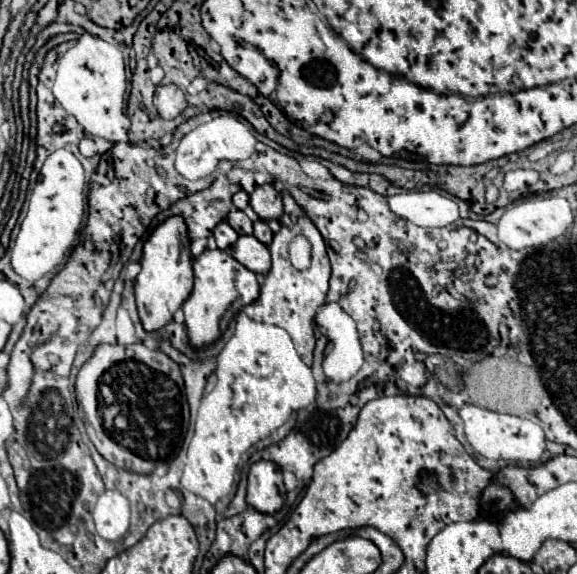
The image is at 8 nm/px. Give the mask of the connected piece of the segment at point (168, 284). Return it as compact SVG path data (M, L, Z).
M171 216L143 244L141 272L135 280L135 300L141 324L147 332L155 332L173 320L173 314L183 306L193 288L193 260L189 252L187 226L183 218Z

